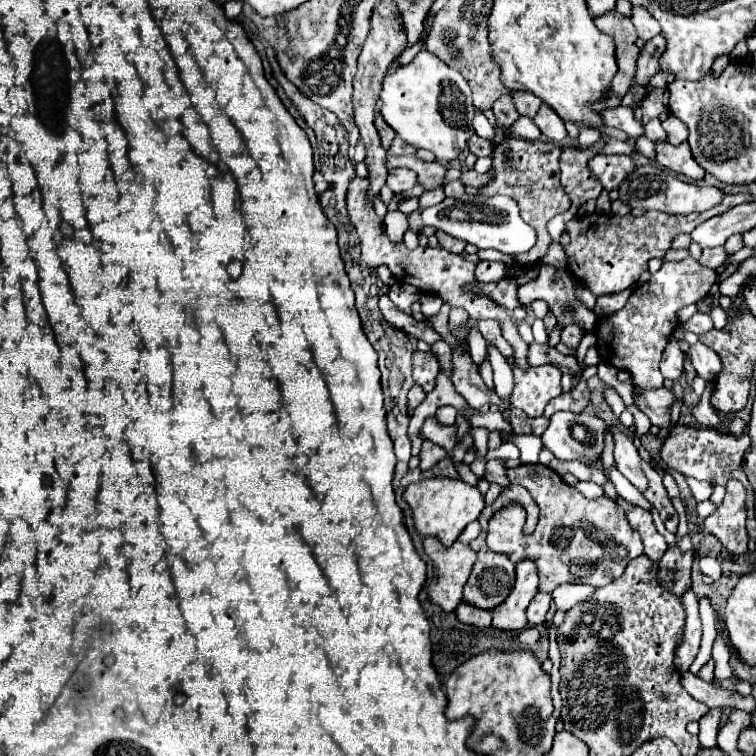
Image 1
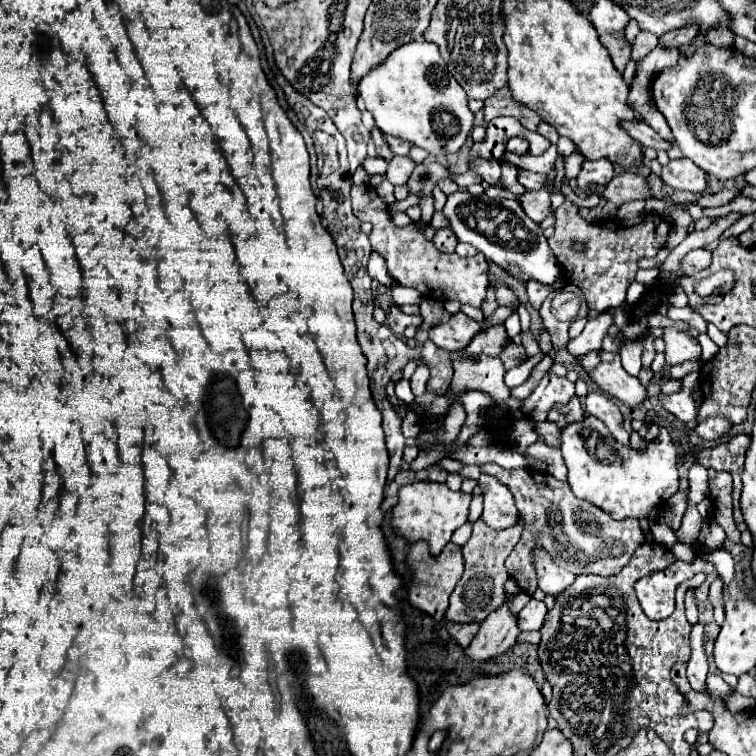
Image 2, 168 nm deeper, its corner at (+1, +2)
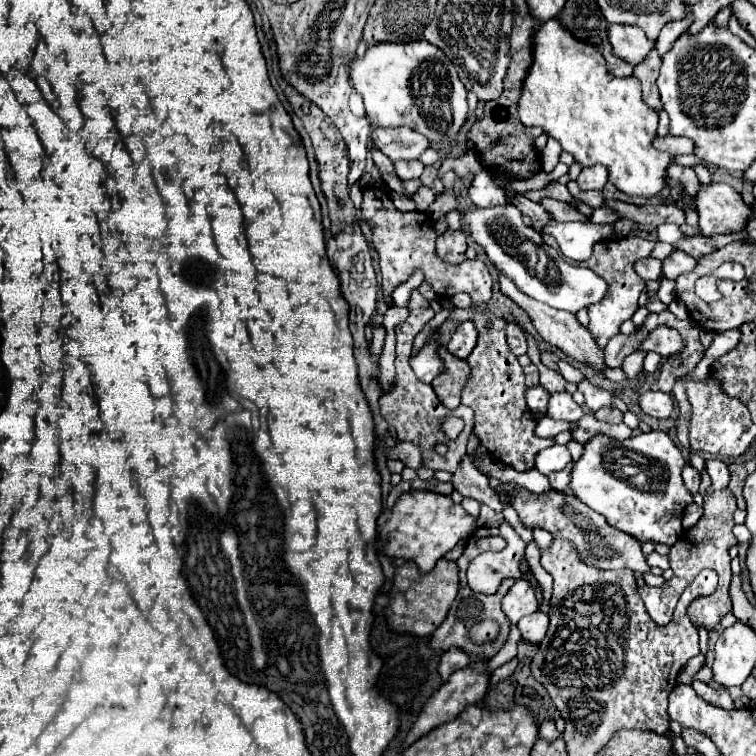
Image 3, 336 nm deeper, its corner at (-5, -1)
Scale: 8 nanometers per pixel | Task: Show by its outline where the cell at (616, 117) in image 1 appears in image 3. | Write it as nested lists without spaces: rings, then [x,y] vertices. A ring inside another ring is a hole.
[[[673,135],[655,137],[653,147],[659,149],[659,151],[669,151],[671,155],[687,155],[687,153],[693,153],[693,143],[687,137],[673,137]]]

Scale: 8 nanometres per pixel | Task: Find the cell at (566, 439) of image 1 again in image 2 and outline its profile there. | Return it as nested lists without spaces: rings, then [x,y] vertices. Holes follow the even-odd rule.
[[[587,416],[583,422],[563,428],[561,452],[567,464],[567,482],[571,492],[609,512],[617,520],[649,518],[651,510],[665,506],[665,502],[679,490],[677,448],[667,432],[659,428],[659,436],[645,446],[645,450],[619,448],[601,420]]]

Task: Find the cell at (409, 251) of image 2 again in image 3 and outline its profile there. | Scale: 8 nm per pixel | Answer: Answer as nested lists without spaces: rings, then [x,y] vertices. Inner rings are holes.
[[[367,187],[363,189],[363,203],[361,203],[361,217],[373,229],[373,245],[379,253],[381,277],[383,277],[383,295],[387,305],[391,305],[391,291],[407,281],[417,269],[423,271],[425,281],[431,289],[441,297],[453,297],[457,293],[469,293],[473,303],[487,303],[493,295],[493,281],[487,271],[487,265],[481,259],[463,261],[459,265],[445,263],[435,253],[435,231],[427,213],[401,213],[395,209],[393,201],[383,189]]]

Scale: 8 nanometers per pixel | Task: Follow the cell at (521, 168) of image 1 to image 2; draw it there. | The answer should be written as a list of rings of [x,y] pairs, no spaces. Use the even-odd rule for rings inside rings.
[[[537,190],[537,192],[525,192],[519,196],[521,198],[521,206],[525,210],[525,214],[533,220],[533,222],[543,222],[543,218],[547,214],[551,214],[551,200],[549,200],[549,192],[547,190]]]

